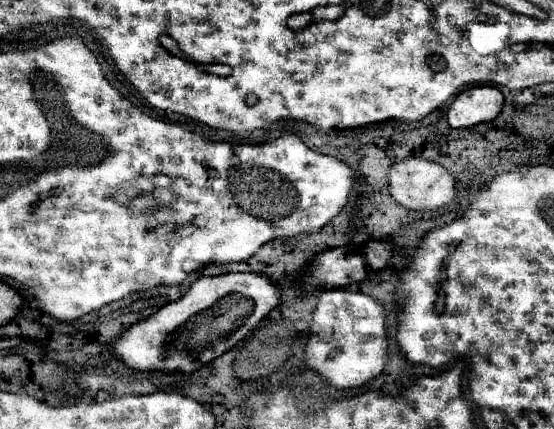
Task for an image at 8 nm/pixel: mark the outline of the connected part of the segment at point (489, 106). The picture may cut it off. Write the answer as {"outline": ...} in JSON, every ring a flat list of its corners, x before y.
{"outline":[[478,85,462,91,448,107,450,127,472,127,484,121,492,121,504,105,504,97,496,87]]}

